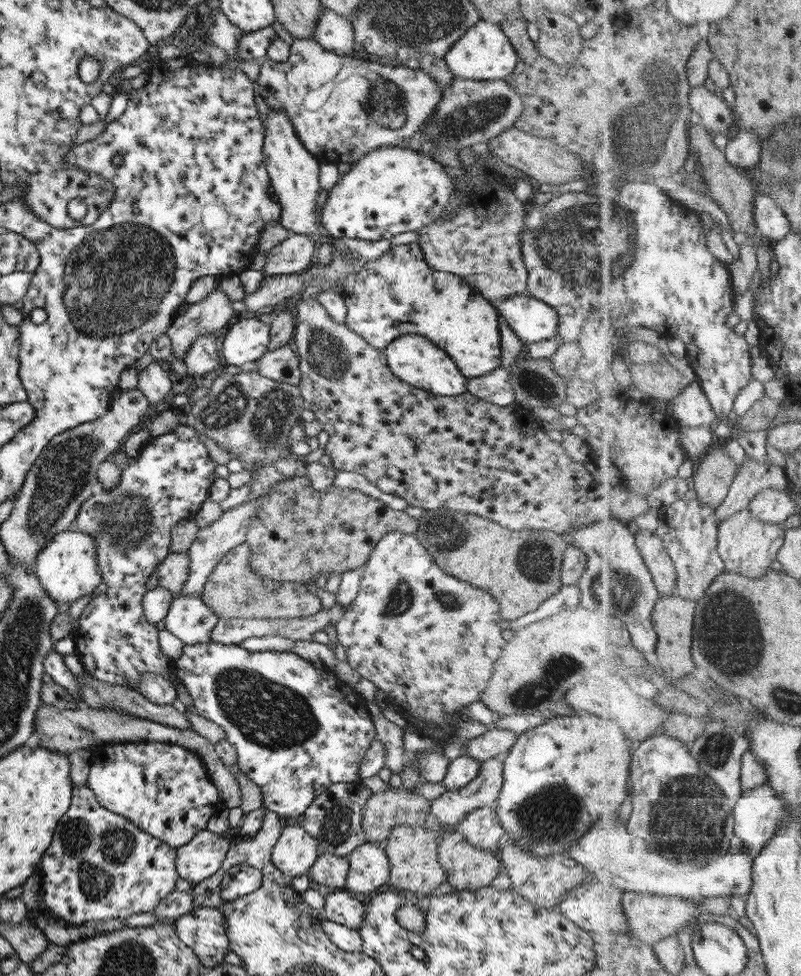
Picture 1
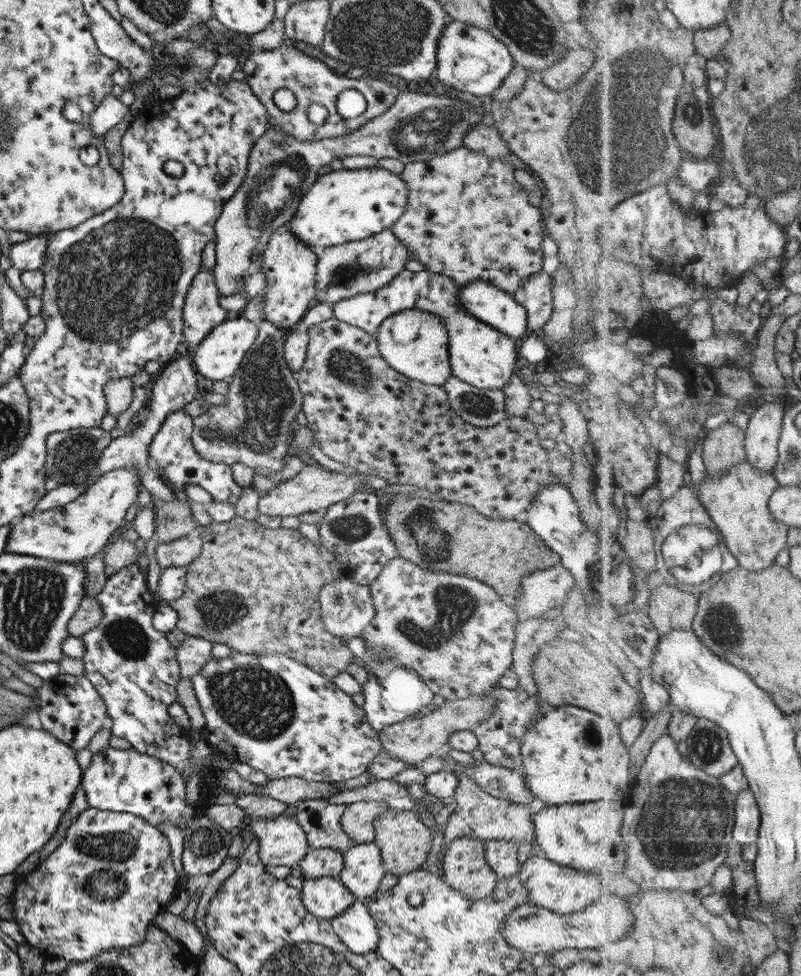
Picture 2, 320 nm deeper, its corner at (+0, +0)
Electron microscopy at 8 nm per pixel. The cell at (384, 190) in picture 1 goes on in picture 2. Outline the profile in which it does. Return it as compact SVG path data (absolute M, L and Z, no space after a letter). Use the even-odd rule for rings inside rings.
M379 167L359 170L343 168L316 177L297 203L293 216L288 220L288 227L298 240L318 252L327 246L358 241L369 235L380 233L384 228L391 227L401 216L402 210L405 208L405 201L406 188L399 175Z

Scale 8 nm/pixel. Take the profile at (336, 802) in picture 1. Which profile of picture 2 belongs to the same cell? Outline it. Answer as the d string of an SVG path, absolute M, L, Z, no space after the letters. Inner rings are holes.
M305 799L295 803L295 822L303 832L310 849L331 848L341 852L354 844L341 829L340 816L345 804L326 799Z

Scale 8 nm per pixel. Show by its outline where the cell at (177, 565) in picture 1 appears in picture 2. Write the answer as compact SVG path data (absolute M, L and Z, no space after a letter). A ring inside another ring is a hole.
M199 536L181 537L177 540L158 543L154 548L154 558L161 570L167 567L187 566L201 550Z

